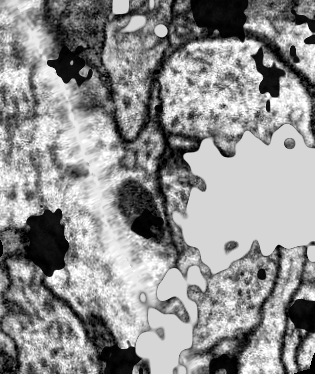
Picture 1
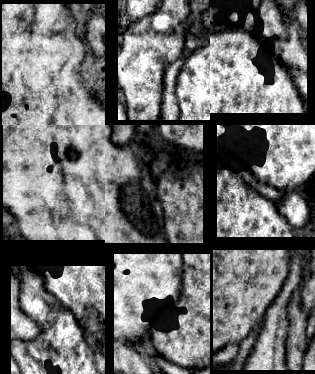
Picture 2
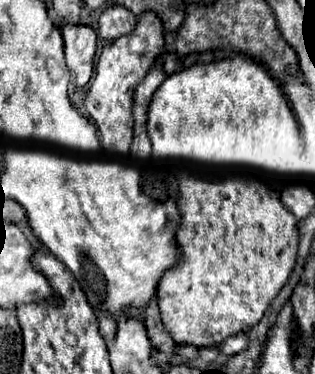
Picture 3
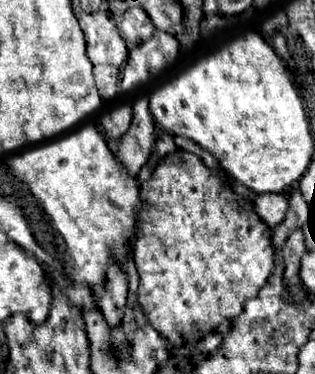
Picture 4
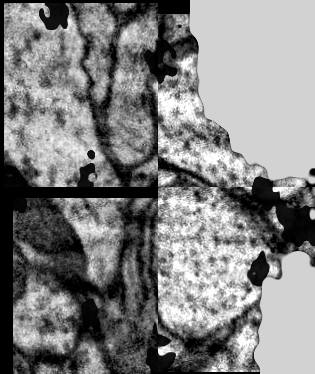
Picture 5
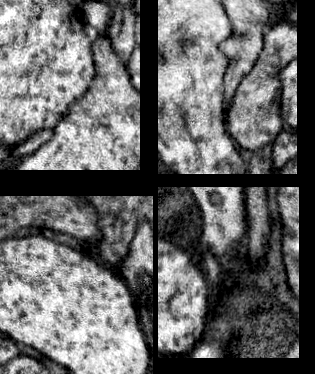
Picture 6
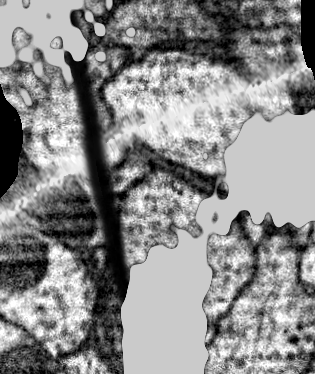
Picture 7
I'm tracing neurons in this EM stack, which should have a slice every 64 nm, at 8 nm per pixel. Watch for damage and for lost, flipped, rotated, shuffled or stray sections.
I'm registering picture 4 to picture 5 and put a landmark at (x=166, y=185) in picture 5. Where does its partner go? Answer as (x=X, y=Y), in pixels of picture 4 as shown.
(x=165, y=154)

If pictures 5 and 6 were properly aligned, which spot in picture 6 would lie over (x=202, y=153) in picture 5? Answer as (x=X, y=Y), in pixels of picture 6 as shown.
(x=41, y=324)

